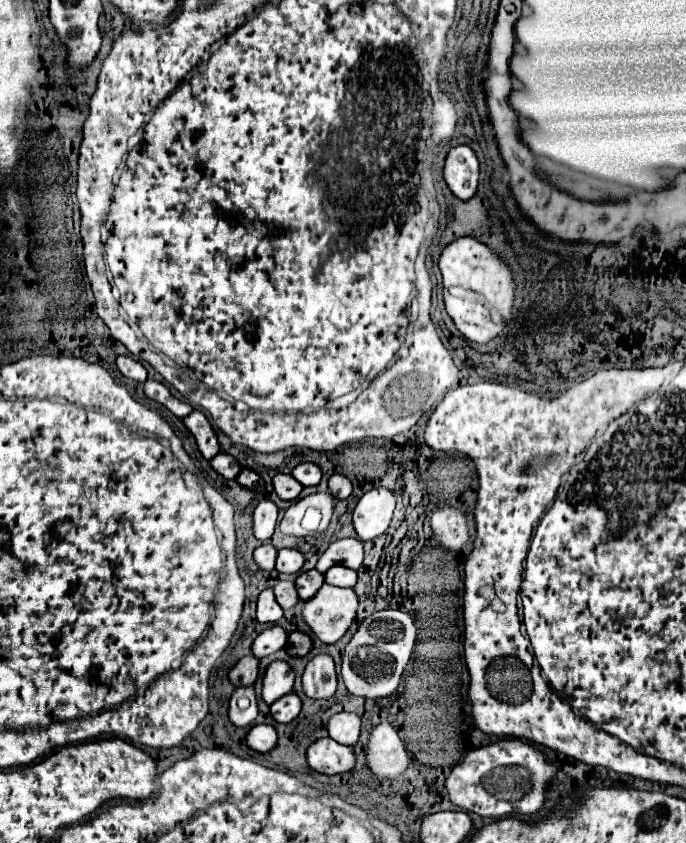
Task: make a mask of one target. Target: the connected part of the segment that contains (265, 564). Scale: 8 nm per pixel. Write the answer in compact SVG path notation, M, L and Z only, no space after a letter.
M262 543L262 545L254 551L254 561L258 563L260 569L272 571L272 569L274 569L276 555L278 555L278 549L276 549L272 543Z

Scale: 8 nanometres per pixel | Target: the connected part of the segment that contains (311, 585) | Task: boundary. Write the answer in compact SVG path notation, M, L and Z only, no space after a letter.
M316 569L300 573L296 579L296 589L298 589L300 599L308 601L312 595L316 595L316 591L322 587L322 583L324 583L324 575Z

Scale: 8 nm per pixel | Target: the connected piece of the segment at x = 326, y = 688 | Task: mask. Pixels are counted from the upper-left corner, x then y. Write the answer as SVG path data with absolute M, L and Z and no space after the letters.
M328 653L312 657L302 675L304 693L312 699L330 699L336 693L336 671L334 661Z

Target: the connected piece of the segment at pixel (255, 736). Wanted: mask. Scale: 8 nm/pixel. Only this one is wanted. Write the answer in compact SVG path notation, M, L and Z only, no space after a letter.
M254 725L246 737L246 743L250 749L260 751L260 753L268 753L276 747L278 743L278 733L272 725Z

